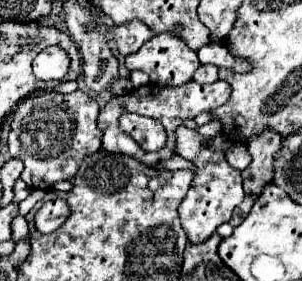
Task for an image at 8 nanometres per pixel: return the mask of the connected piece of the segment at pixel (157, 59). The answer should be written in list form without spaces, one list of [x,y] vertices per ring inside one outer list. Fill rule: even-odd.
[[[169,32],[153,36],[135,56],[127,56],[125,64],[129,70],[149,74],[151,82],[157,86],[187,84],[201,66],[197,52]]]

